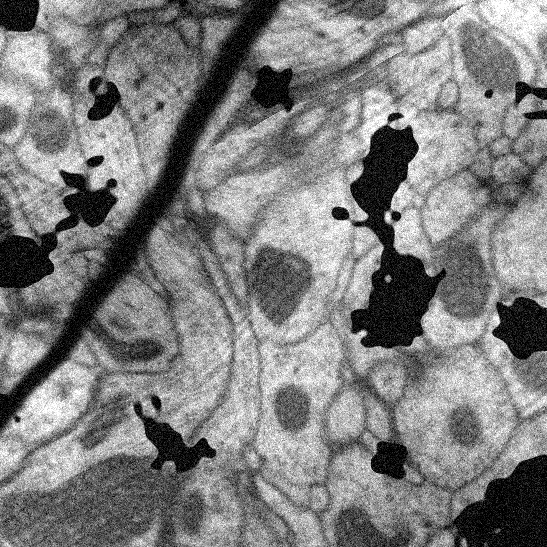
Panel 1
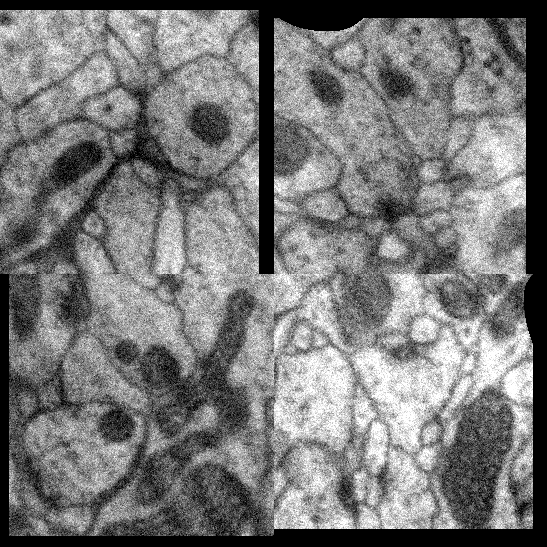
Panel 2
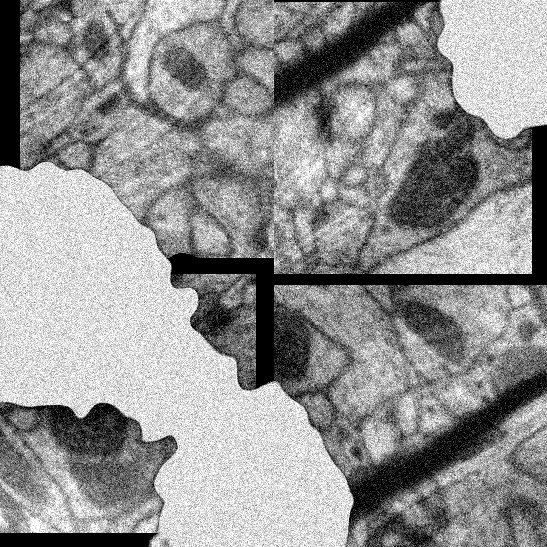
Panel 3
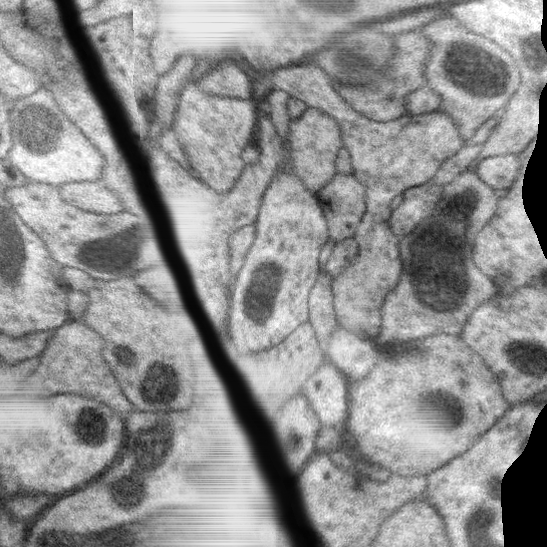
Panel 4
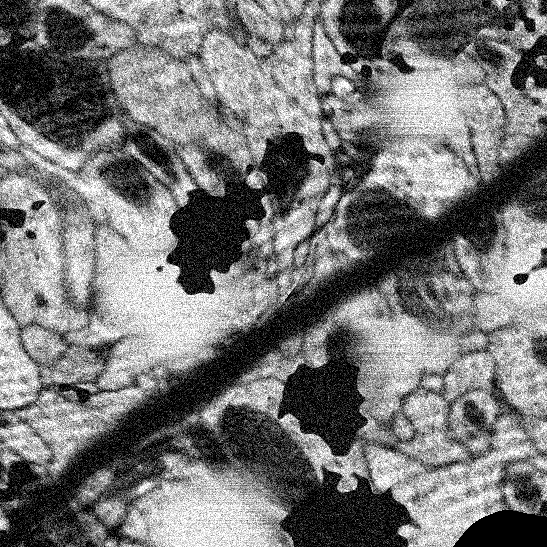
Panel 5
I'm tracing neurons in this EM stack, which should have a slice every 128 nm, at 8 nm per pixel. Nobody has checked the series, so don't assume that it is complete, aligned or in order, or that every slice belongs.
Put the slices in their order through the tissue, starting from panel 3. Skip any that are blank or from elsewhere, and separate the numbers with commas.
3, 2, 4, 1, 5

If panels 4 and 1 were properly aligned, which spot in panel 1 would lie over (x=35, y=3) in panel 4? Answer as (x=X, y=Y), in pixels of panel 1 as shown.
(x=48, y=7)

